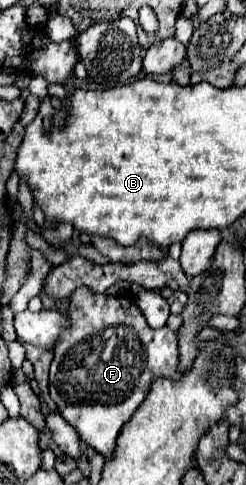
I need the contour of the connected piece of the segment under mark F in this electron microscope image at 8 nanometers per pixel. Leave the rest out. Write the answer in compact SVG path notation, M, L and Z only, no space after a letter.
M86 287L72 293L70 299L70 327L60 337L54 347L54 359L50 363L50 397L58 405L58 413L78 431L80 439L94 447L104 457L110 457L116 449L116 437L122 425L132 417L132 413L146 399L152 383L162 375L172 379L178 365L178 335L170 327L150 329L140 309L132 305L130 295L126 297L106 297L94 295Z

